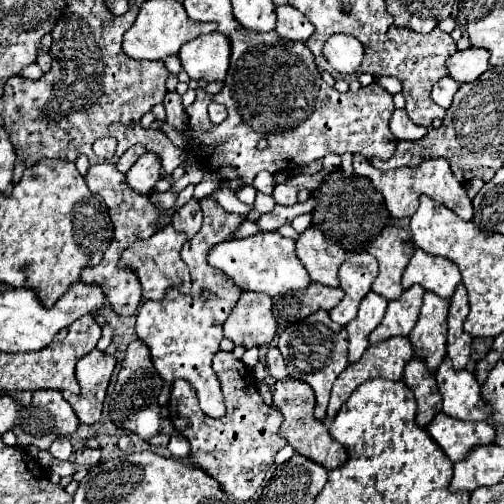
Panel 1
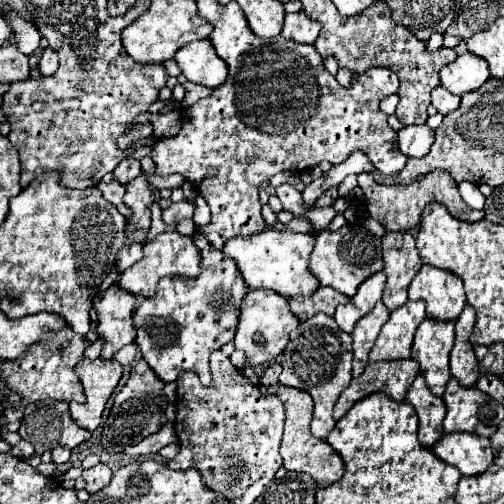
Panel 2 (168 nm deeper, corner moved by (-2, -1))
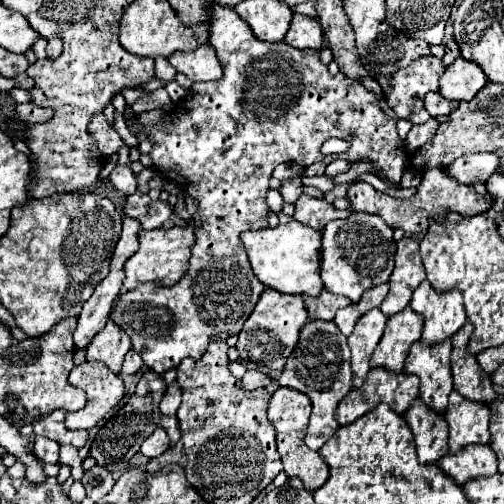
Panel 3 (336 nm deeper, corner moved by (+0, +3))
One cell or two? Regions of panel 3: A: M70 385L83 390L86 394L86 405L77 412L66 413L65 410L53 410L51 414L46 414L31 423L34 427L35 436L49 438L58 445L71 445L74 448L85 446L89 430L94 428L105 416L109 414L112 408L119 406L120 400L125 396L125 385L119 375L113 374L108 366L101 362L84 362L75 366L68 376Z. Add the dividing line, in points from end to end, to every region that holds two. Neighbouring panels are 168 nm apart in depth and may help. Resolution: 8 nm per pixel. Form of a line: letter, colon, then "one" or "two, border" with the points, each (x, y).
A: two, border (67, 413), (64, 423), (70, 429), (85, 429), (87, 431)

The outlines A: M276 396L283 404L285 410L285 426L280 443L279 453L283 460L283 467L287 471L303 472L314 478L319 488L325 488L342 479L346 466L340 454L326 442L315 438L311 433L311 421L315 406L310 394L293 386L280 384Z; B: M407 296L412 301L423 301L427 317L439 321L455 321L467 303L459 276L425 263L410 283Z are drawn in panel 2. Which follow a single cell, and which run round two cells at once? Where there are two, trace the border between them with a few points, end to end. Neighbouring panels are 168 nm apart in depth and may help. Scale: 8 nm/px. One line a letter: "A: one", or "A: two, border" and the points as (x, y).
A: one
B: one

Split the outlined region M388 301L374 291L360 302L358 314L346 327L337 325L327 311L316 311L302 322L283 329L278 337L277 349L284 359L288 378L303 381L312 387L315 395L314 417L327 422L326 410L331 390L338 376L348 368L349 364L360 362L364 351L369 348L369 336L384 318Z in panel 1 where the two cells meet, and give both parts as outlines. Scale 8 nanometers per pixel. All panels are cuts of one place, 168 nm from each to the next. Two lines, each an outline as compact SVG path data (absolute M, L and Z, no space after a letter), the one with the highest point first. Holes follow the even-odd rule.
M374 291L360 302L358 314L345 329L348 333L348 361L349 364L360 362L364 351L369 348L369 336L384 318L388 301Z
M316 311L302 322L283 329L278 337L277 349L284 359L288 378L303 381L312 387L315 395L314 417L316 420L327 422L326 410L331 390L338 376L348 368L349 338L345 327L337 325L327 311Z

